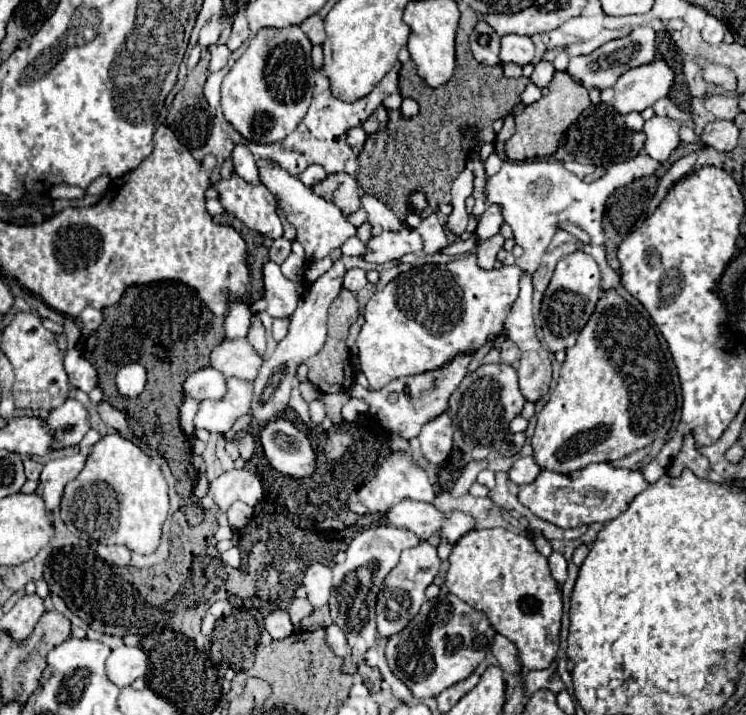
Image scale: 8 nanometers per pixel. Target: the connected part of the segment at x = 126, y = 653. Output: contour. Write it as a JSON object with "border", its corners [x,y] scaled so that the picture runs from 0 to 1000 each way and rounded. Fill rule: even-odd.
{"border":[[[188,903],[153,906],[142,923],[145,951],[150,951],[161,962],[174,959],[188,945],[196,945],[196,937],[198,937],[198,917]]]}

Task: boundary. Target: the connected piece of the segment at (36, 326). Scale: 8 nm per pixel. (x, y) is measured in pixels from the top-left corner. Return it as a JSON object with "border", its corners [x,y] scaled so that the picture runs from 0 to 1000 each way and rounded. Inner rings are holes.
{"border":[[[27,436],[3,464],[3,492],[11,498],[21,534],[16,543],[21,571],[67,573],[91,557],[91,529],[83,512],[83,495],[72,478],[72,467],[56,456],[48,436]]]}

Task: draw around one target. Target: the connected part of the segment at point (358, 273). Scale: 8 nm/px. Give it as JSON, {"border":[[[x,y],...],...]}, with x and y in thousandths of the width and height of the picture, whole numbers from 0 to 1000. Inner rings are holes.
{"border":[[[469,375],[469,378],[464,378],[464,383],[461,383],[461,397],[458,397],[458,403],[464,403],[464,406],[469,406],[469,408],[480,408],[483,403],[488,403],[491,400],[491,380],[488,378],[483,378],[483,375]]]}

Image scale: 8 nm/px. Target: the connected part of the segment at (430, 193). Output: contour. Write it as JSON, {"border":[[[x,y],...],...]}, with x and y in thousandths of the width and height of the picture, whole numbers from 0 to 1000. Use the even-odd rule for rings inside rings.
{"border":[[[625,11],[617,25],[617,39],[611,48],[611,101],[606,112],[590,123],[574,123],[558,101],[555,84],[539,90],[536,98],[536,131],[560,143],[563,154],[552,165],[542,165],[536,154],[520,154],[520,173],[512,185],[496,187],[483,218],[480,218],[480,243],[477,252],[483,263],[520,285],[531,297],[534,308],[542,310],[547,302],[547,277],[555,269],[568,269],[574,290],[566,298],[570,306],[587,295],[588,288],[601,285],[603,263],[609,249],[622,238],[625,224],[633,213],[635,196],[622,187],[622,179],[635,176],[646,190],[660,182],[660,171],[676,165],[697,145],[697,129],[710,115],[705,106],[678,109],[670,90],[649,92],[635,84],[627,50],[635,42],[641,25],[633,11]]]}

